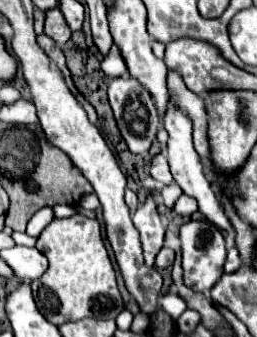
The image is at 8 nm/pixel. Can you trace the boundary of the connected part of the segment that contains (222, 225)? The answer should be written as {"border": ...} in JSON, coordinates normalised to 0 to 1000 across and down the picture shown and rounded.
{"border":[[[665,312],[650,323],[650,341],[634,347],[634,371],[650,377],[658,389],[658,424],[650,424],[650,478],[658,478],[658,496],[665,496],[665,513],[673,513],[673,531],[681,543],[712,561],[712,573],[728,573],[735,585],[759,585],[767,602],[774,602],[774,632],[821,656],[837,674],[852,674],[860,685],[907,685],[907,668],[899,656],[883,650],[883,632],[860,608],[860,596],[844,591],[844,579],[829,573],[805,525],[798,525],[798,507],[790,507],[790,484],[774,478],[774,460],[767,448],[751,442],[751,412],[743,412],[743,359],[704,335],[704,329],[681,329]]]}

